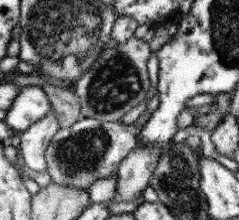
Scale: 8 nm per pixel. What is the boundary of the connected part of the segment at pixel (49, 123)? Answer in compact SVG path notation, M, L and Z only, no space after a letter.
M52 109L46 116L42 116L40 120L21 132L19 150L28 168L36 172L47 172L45 152L50 140L60 129L59 125L56 112Z

